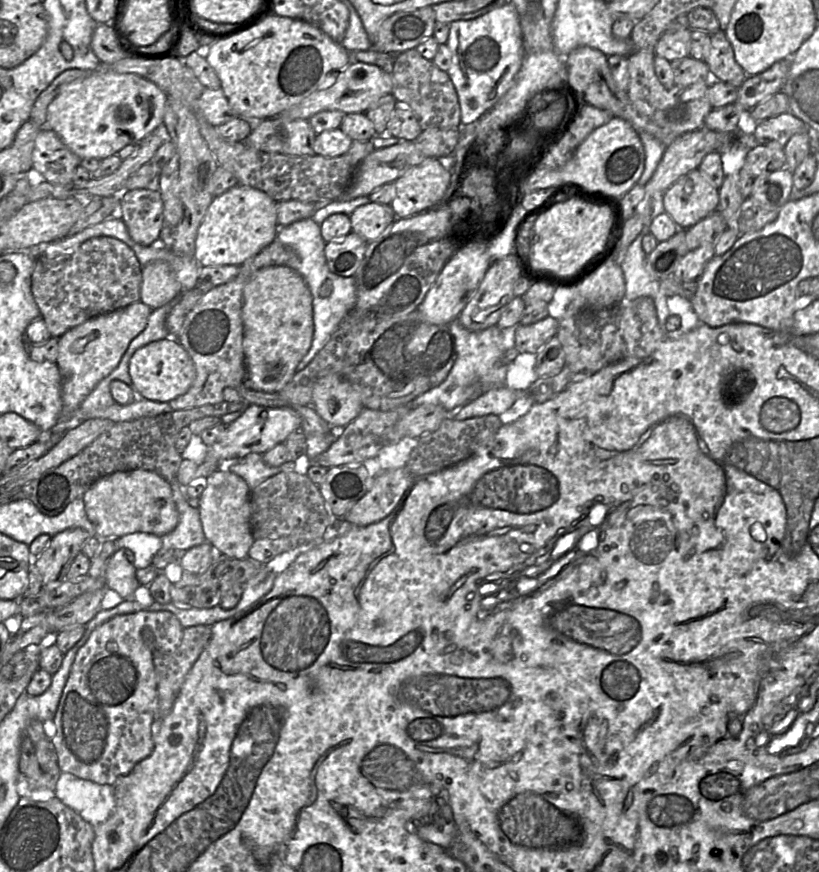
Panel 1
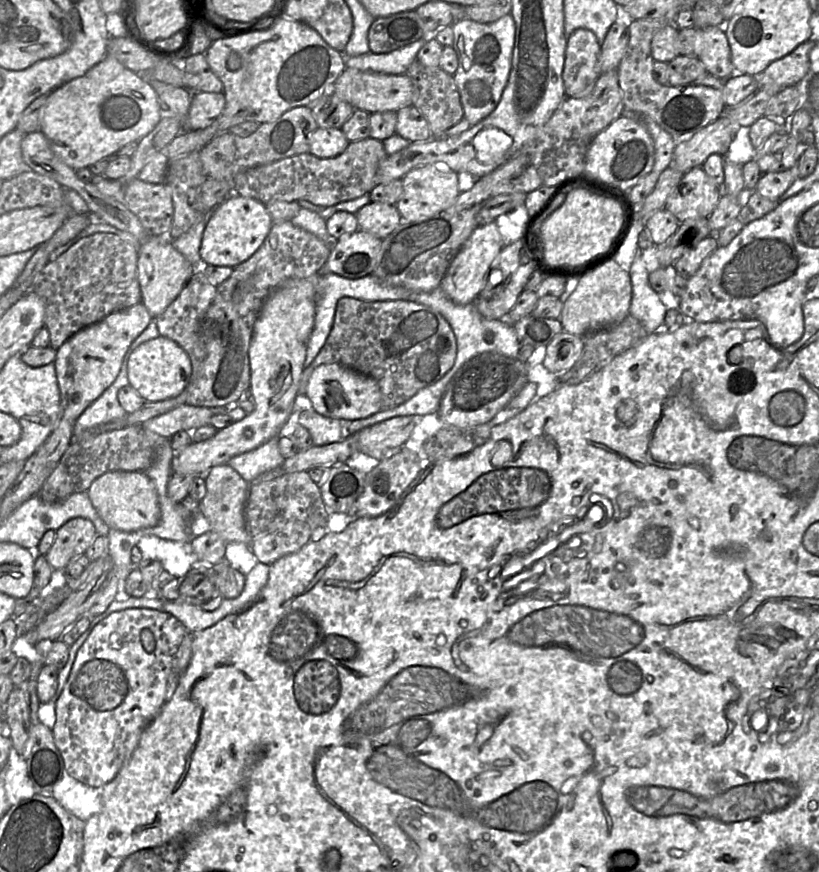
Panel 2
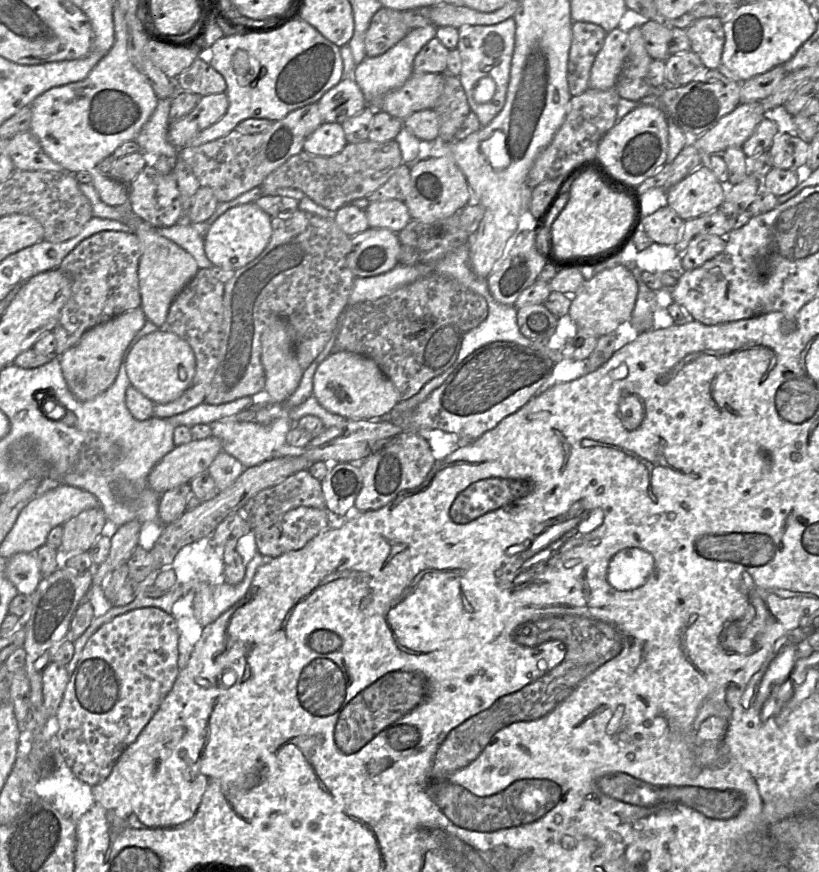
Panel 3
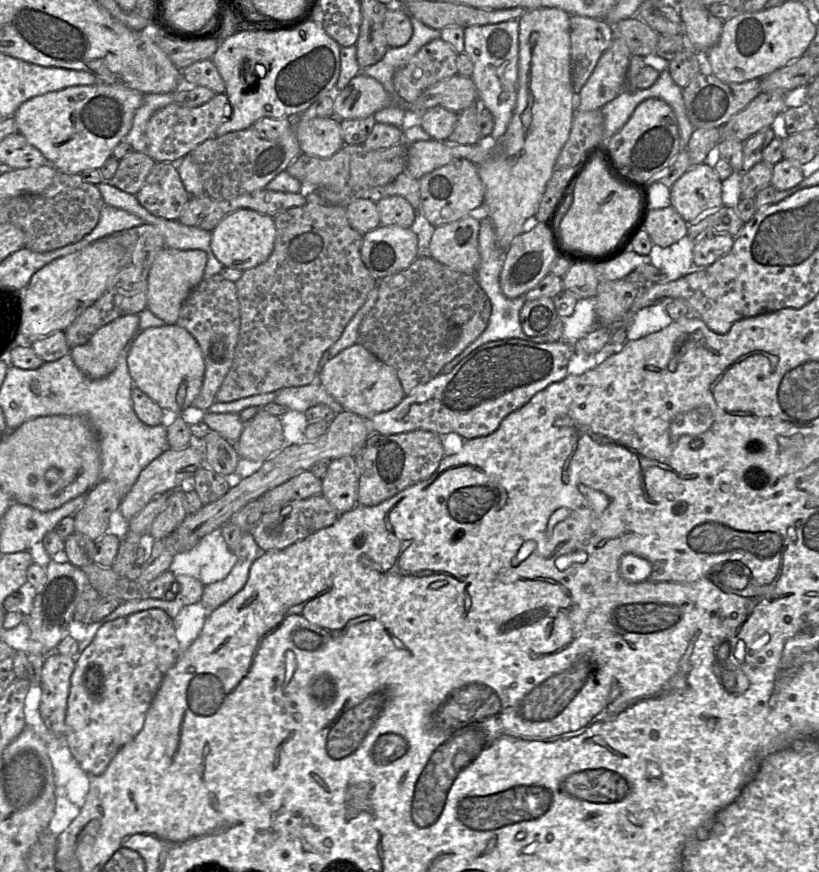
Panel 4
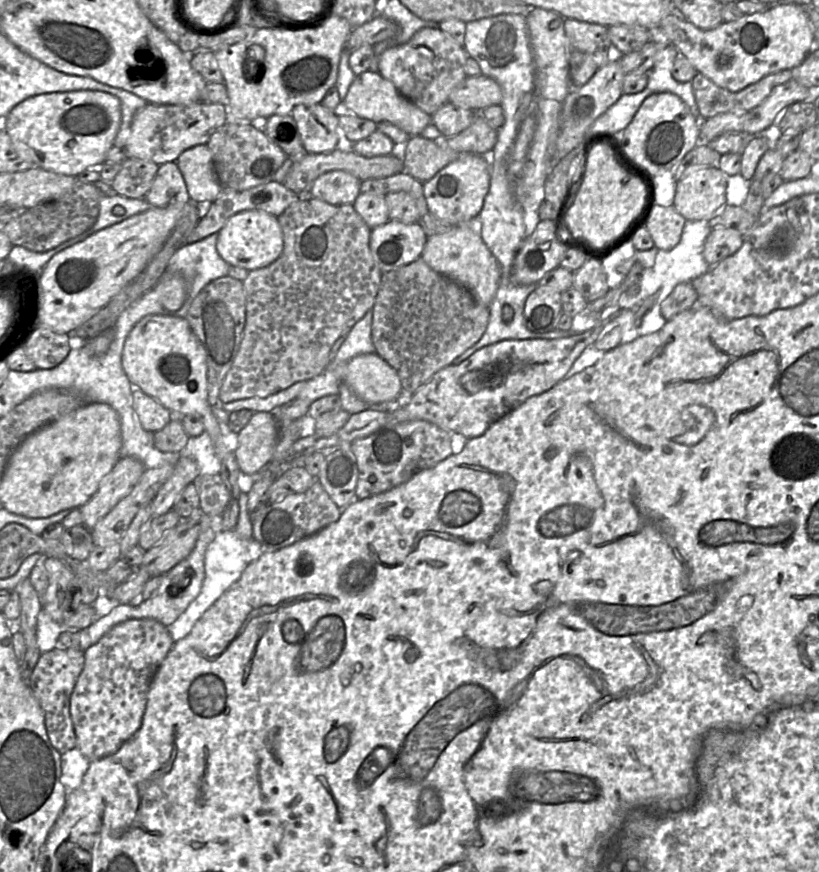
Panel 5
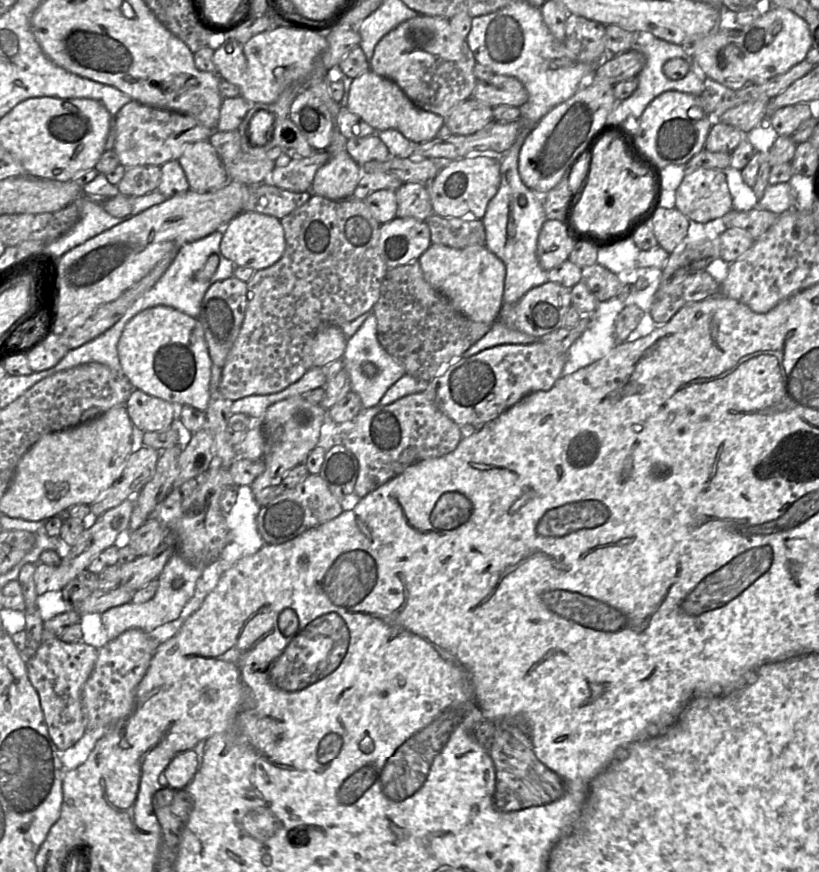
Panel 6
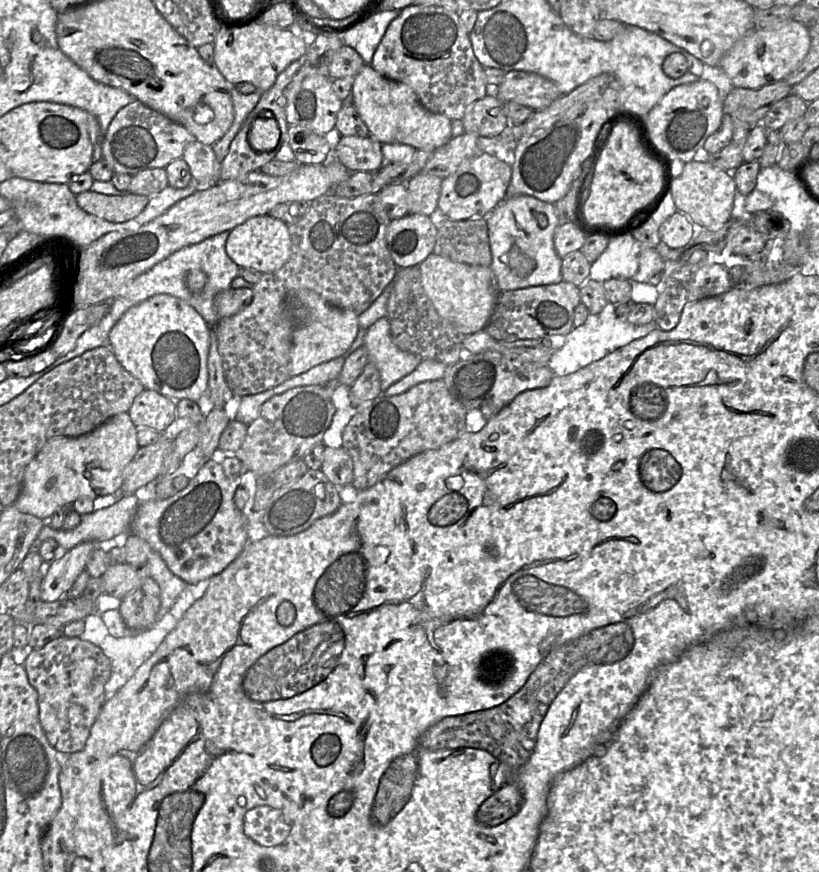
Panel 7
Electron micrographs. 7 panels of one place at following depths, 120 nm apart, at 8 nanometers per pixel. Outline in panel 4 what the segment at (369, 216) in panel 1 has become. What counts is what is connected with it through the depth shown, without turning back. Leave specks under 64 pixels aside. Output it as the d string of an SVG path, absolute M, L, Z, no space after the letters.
M402 196L383 198L376 204L380 215L380 226L411 228L417 223L416 210Z

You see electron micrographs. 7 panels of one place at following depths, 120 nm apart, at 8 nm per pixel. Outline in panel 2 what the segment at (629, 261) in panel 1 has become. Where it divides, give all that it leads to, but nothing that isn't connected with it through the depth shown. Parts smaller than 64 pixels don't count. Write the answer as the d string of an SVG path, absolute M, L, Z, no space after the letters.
M638 246L628 272L632 285L629 314L642 324L648 334L651 334L655 333L664 322L667 308L649 284L649 272L645 267L641 252L642 249Z

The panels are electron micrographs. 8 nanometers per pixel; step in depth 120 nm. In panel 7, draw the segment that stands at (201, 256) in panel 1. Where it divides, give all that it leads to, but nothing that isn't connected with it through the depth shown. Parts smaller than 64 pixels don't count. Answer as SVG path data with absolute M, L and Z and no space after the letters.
M268 214L252 217L230 230L225 245L227 255L240 268L255 269L262 274L279 270L288 261L291 249L289 226Z

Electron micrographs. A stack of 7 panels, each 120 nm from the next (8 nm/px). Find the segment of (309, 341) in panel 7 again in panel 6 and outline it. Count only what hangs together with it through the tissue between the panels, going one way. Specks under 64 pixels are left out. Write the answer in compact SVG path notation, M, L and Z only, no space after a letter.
M328 326L315 336L312 345L314 367L324 367L343 357L347 338L341 327Z

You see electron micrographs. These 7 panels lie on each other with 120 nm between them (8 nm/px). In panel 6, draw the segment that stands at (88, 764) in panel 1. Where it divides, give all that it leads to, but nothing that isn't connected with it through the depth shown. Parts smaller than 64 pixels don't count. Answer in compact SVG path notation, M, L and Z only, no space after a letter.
M129 629L98 649L93 672L82 690L86 730L96 732L97 739L131 712L137 687L145 676L159 645L149 633L139 629Z

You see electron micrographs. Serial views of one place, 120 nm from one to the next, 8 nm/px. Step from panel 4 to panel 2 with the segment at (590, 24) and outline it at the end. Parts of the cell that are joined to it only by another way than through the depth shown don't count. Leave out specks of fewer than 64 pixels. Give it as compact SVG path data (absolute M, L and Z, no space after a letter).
M580 28L569 36L563 69L566 97L580 99L592 93L602 74L600 53L601 45L592 31Z

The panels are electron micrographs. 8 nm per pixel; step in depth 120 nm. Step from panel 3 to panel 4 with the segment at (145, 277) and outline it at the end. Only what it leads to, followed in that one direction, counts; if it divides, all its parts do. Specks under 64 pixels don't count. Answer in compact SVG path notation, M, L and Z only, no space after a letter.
M163 248L154 258L148 274L147 309L166 324L175 324L182 304L202 281L207 255L202 250Z

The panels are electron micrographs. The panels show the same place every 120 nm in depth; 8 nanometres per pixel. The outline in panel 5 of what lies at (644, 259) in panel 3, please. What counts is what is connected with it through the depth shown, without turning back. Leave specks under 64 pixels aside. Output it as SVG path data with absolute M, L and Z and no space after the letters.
M686 220L679 243L670 251L658 250L654 266L645 268L640 275L640 291L637 295L629 295L623 292L618 300L618 306L622 310L638 308L649 296L656 293L660 288L673 289L676 285L691 282L695 278L705 274L710 265L703 256L704 244L711 231L707 220Z

